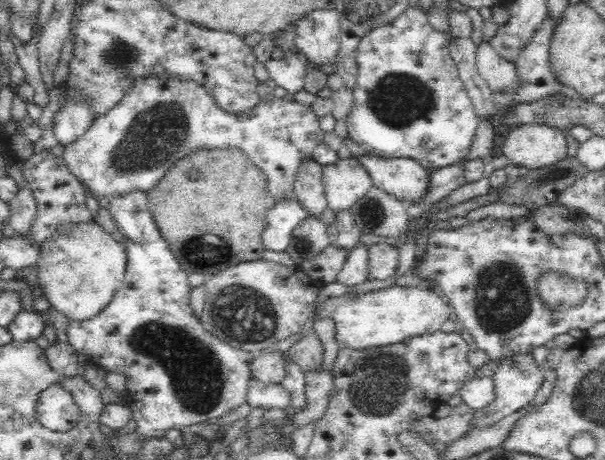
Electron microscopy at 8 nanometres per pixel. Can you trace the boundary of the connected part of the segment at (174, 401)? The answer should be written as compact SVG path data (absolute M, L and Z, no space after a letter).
M134 189L113 194L108 200L108 211L115 219L117 234L128 251L126 275L103 311L83 321L67 321L65 331L69 345L78 355L88 357L87 361L93 365L107 371L121 372L125 376L126 404L132 413L140 441L161 439L169 429L181 429L201 421L210 422L233 413L237 407L246 403L250 365L253 361L251 352L235 349L217 340L193 315L189 274L180 267L176 255L157 227L145 190Z

